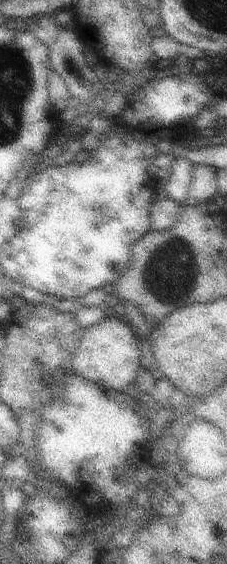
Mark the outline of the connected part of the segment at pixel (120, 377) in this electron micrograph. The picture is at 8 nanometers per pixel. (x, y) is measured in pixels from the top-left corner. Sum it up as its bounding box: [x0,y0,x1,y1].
[70,313,142,391]

